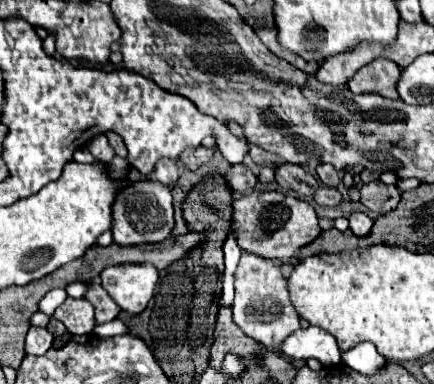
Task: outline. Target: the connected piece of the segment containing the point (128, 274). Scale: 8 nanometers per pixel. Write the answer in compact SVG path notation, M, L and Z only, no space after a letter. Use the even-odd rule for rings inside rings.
M119 264L101 272L101 286L127 314L139 314L153 298L159 274L151 264Z

